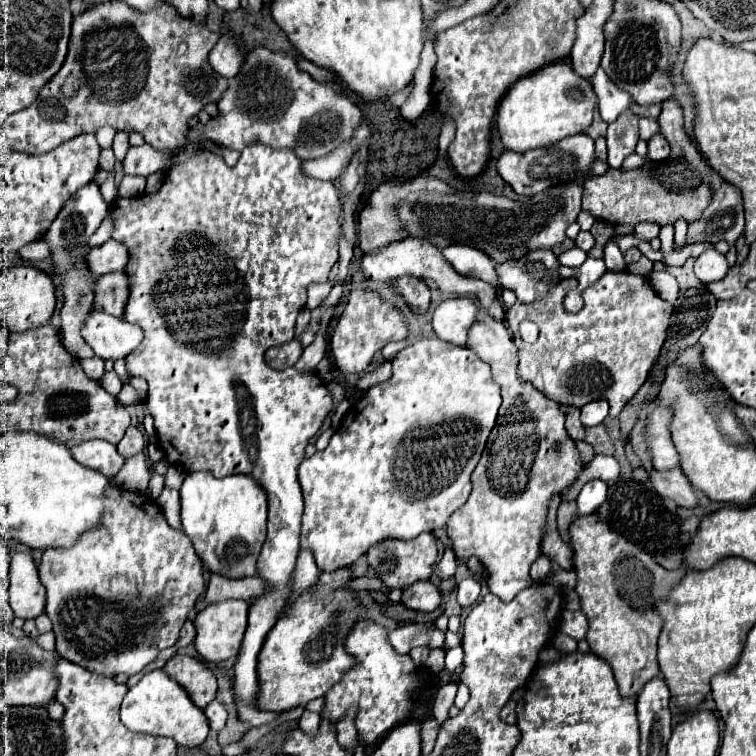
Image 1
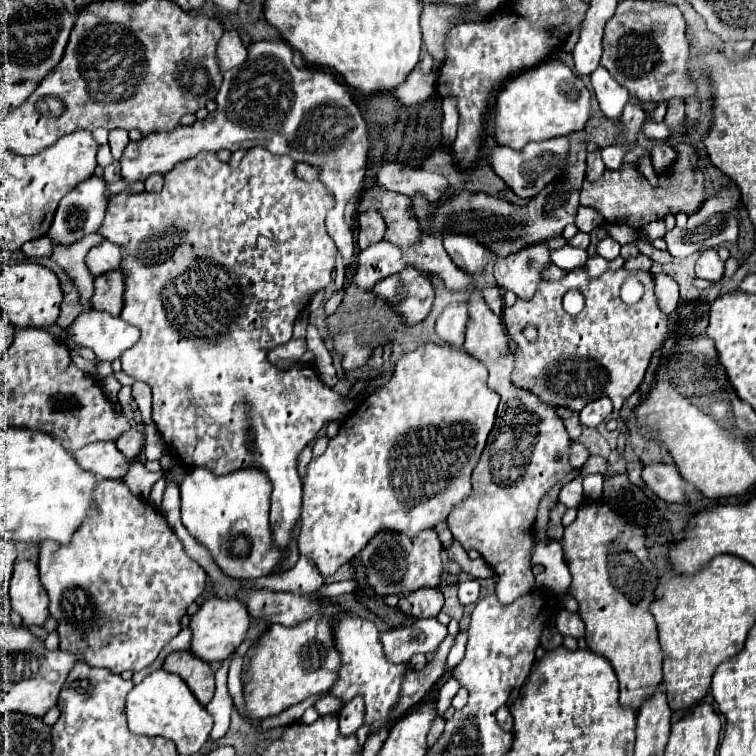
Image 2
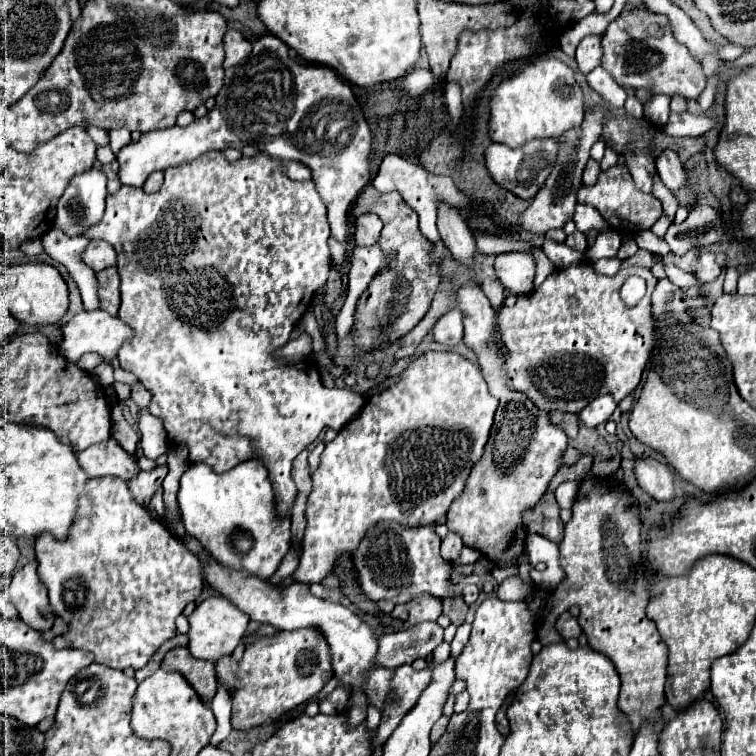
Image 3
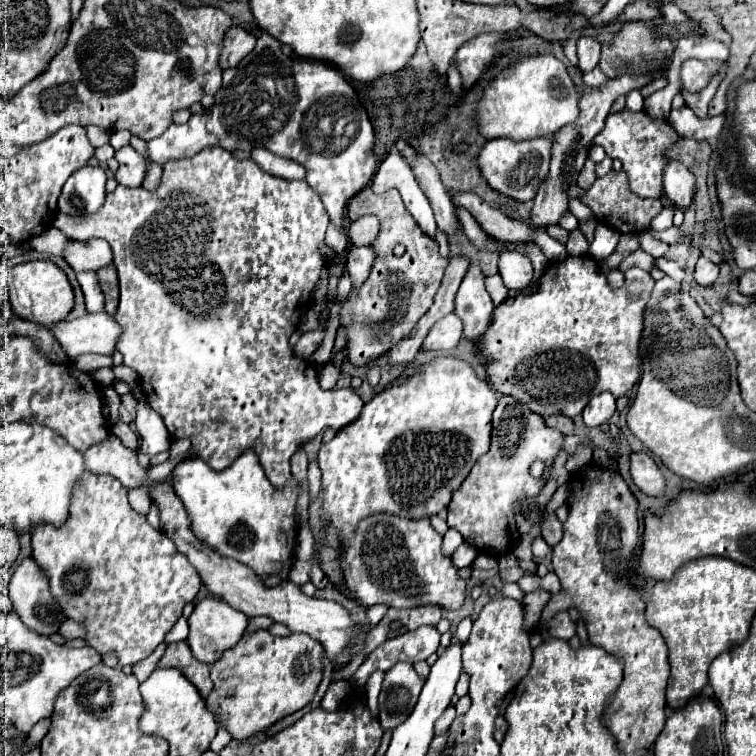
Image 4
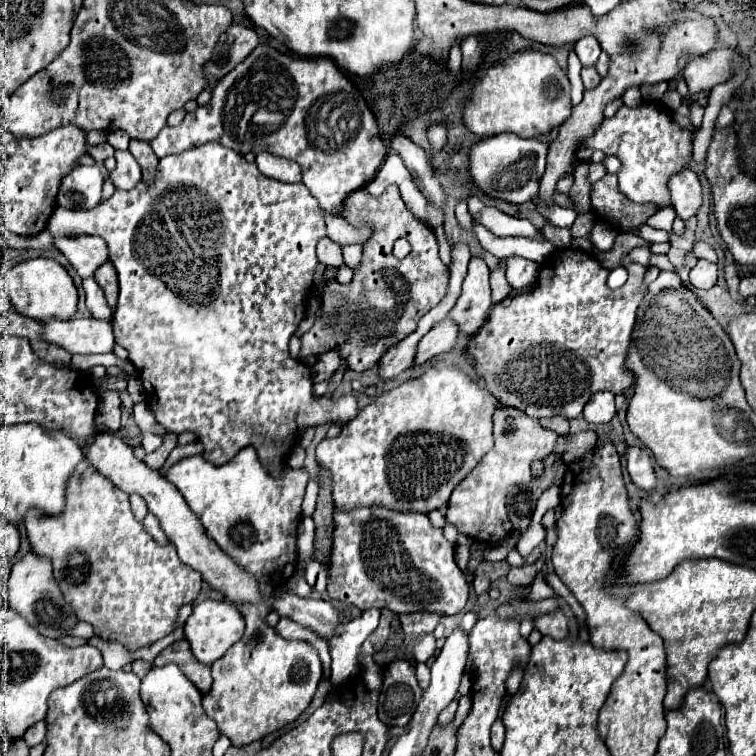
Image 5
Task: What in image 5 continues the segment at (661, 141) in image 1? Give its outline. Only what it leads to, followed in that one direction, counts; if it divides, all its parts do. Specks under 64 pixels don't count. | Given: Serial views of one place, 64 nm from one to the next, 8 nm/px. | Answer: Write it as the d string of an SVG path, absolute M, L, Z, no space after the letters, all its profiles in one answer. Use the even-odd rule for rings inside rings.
M682 168L672 174L672 178L668 180L668 190L672 206L682 220L688 220L698 212L702 204L702 188L698 176L692 170Z

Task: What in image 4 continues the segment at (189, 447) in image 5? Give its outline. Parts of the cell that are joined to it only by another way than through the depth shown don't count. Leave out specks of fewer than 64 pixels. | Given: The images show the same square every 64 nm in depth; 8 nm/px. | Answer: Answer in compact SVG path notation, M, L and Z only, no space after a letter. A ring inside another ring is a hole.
M168 458L164 464L158 464L158 466L152 466L148 470L148 482L164 482L170 474L172 474L172 468L176 466L176 460Z

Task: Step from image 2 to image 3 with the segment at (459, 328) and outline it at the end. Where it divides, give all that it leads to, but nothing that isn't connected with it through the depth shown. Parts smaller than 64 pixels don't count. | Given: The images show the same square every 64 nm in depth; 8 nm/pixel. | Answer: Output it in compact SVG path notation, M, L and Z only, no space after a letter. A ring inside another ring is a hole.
M458 308L448 310L432 328L434 340L444 342L444 346L456 346L462 340L464 328L462 328L462 314Z

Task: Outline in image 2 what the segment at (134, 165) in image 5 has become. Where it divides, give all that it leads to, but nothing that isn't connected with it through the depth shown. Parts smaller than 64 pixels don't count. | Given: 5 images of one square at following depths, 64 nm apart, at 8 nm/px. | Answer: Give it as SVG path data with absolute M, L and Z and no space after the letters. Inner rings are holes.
M278 40L278 42L256 42L248 48L248 58L234 70L224 74L222 88L216 96L216 112L208 114L206 120L196 120L192 126L180 126L168 134L150 134L144 136L140 142L130 142L128 148L124 150L124 156L120 160L122 164L122 178L126 180L146 180L150 174L160 172L166 174L172 170L182 160L188 160L196 156L198 152L216 152L216 150L248 150L252 146L264 146L272 154L290 154L296 162L308 162L314 164L322 170L320 180L326 184L326 188L334 194L336 198L336 208L328 214L326 226L332 236L332 240L338 246L338 252L342 254L344 266L350 264L354 256L354 240L352 240L352 230L344 222L344 206L346 200L360 190L364 172L366 172L366 154L368 154L368 132L364 118L354 104L348 88L340 82L334 80L332 74L316 68L304 68L298 70L292 62L292 48Z

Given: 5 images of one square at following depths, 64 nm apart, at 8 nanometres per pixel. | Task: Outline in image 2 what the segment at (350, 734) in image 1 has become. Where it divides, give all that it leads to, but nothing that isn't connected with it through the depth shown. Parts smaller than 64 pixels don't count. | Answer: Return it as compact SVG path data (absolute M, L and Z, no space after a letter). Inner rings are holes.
M358 696L358 698L350 700L350 702L342 708L342 712L338 714L342 736L354 734L354 732L362 726L362 716L364 716L364 702L362 702L362 698Z

